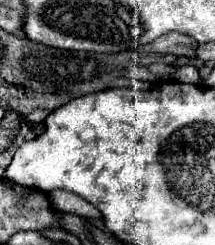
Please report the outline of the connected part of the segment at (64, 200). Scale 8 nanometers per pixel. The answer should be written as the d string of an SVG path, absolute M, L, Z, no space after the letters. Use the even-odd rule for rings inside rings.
M52 190L50 192L52 198L52 206L56 206L56 210L64 210L64 212L76 212L84 218L100 218L102 214L84 198L80 198L74 192L68 190Z

